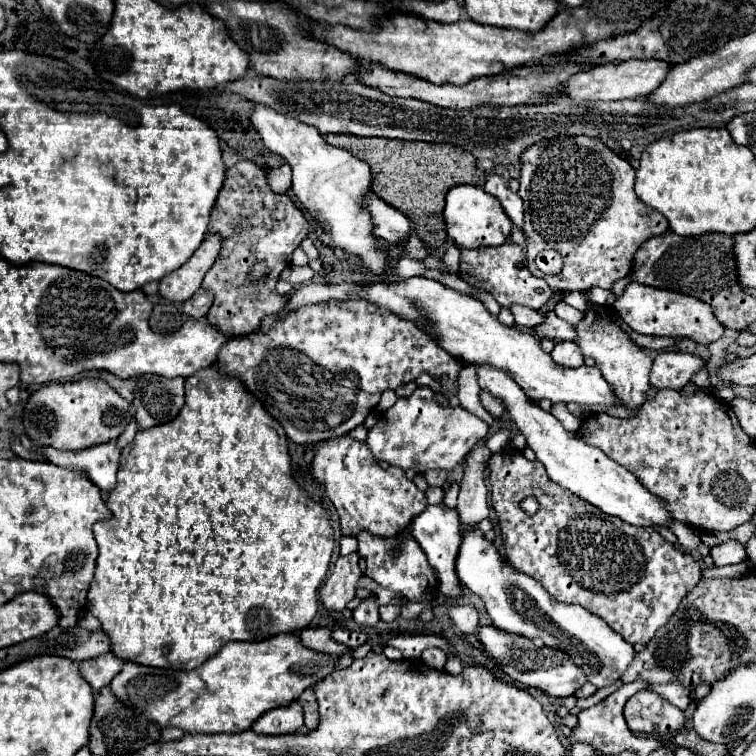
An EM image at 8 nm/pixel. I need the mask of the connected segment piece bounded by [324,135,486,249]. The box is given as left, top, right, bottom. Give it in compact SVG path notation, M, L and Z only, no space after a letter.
M324 135L324 141L342 147L366 161L372 169L372 191L390 203L392 207L406 213L414 223L416 235L426 241L430 249L438 249L446 243L446 221L444 221L444 199L446 193L456 185L484 185L486 173L478 171L476 159L454 145L448 143L418 143L400 139L376 139L376 137L356 137L356 135Z

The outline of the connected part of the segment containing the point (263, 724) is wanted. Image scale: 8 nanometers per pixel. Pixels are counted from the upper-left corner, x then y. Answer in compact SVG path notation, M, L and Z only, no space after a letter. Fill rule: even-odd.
M292 701L290 705L270 709L262 713L254 723L252 731L262 733L262 735L284 735L284 733L296 733L304 725L304 713L302 707Z

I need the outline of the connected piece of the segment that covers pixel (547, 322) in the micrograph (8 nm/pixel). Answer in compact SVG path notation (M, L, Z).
M548 311L544 315L544 321L540 325L536 325L532 331L542 337L542 339L552 339L552 341L572 341L572 329L574 325L562 321L556 317L554 311Z

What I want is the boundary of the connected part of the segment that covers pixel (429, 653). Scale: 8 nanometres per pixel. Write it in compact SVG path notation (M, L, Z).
M438 647L426 649L426 665L428 667L436 667L436 669L444 669L446 665L446 653Z

